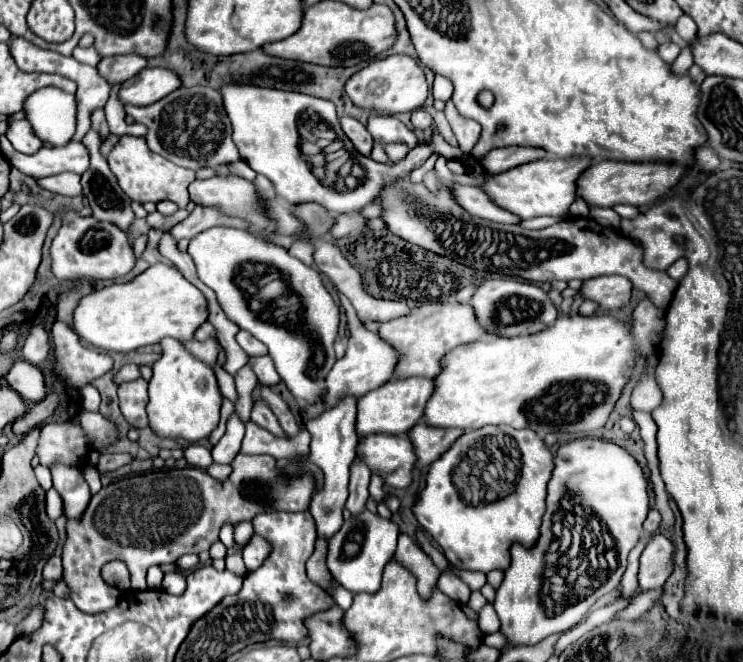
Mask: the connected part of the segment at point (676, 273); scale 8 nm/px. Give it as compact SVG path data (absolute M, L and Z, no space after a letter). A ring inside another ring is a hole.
M685 258L677 260L668 270L667 274L677 282L679 282L688 270L688 263Z

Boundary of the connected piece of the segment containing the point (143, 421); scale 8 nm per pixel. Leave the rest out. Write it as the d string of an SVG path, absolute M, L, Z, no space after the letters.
M138 378L134 382L120 384L118 396L120 396L120 410L124 418L134 428L146 428L148 426L148 416L146 416L148 382L144 378Z

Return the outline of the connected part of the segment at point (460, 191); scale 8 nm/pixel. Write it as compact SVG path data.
M452 184L452 192L458 200L458 204L468 210L472 216L486 218L492 222L504 222L504 224L518 224L522 222L516 214L508 212L506 208L500 208L486 192L474 186L464 186L464 184Z

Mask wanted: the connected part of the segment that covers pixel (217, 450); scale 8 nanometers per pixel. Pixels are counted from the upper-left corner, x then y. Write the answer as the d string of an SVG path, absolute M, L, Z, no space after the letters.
M232 414L232 418L228 420L228 428L226 434L222 436L222 440L212 448L212 458L218 464L230 464L236 454L240 452L240 442L244 438L244 424L238 420L236 414Z

